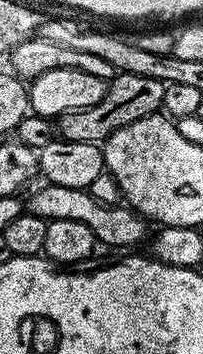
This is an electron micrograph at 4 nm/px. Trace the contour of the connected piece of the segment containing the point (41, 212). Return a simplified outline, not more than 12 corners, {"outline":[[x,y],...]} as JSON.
{"outline":[[43,184],[30,213],[78,220],[96,243],[135,248],[149,223],[126,204],[97,204],[86,190]]}

